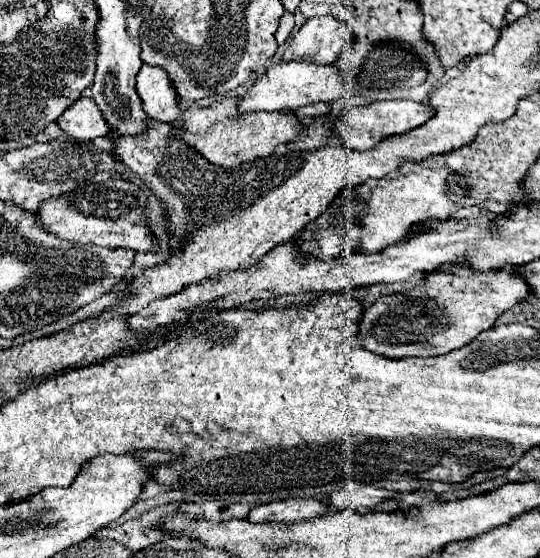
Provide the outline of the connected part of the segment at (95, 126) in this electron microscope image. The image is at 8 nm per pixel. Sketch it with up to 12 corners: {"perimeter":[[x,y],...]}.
{"perimeter":[[76,99],[58,127],[76,141],[108,133],[92,99]]}

